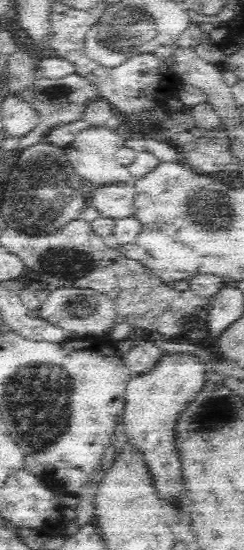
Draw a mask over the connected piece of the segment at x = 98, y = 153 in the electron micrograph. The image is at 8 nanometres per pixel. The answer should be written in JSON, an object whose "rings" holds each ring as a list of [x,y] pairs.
{"rings":[[[104,125],[99,128],[87,128],[78,132],[70,144],[63,147],[68,163],[74,167],[74,171],[82,178],[95,185],[106,185],[113,183],[134,184],[137,180],[127,167],[120,165],[115,160],[115,153],[125,145],[122,136],[116,133],[115,128]]]}

